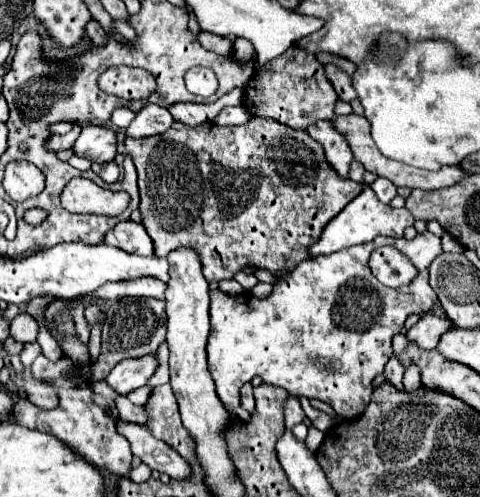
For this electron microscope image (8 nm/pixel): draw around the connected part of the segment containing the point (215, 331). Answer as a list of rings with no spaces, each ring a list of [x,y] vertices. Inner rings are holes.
[[[429,231],[419,233],[415,239],[377,237],[371,243],[301,261],[293,271],[277,279],[271,295],[265,299],[257,299],[251,293],[229,297],[219,289],[211,291],[211,332],[207,342],[207,359],[219,399],[225,405],[237,407],[241,385],[259,375],[263,383],[283,387],[291,395],[305,395],[307,399],[319,399],[331,405],[331,409],[343,419],[361,415],[371,399],[373,379],[383,373],[387,359],[393,355],[391,339],[403,329],[403,323],[411,313],[427,313],[437,303],[437,295],[429,285],[429,265],[437,255],[441,255],[441,251],[441,239]],[[381,245],[397,247],[415,263],[419,275],[409,285],[401,289],[389,289],[373,277],[367,261],[373,249]]]

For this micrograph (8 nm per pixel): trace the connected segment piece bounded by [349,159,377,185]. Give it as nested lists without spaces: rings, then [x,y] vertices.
[[[357,159],[351,161],[351,169],[349,169],[349,179],[355,181],[355,183],[365,183],[365,185],[371,185],[377,177],[371,175]]]

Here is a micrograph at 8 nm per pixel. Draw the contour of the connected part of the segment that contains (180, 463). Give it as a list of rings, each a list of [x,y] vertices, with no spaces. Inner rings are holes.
[[[117,421],[117,431],[131,443],[133,455],[139,457],[151,469],[167,473],[171,479],[177,481],[185,481],[191,477],[189,463],[177,451],[173,451],[165,441],[153,437],[147,427]]]

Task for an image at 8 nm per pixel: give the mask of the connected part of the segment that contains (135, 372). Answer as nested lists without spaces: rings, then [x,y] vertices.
[[[143,355],[137,359],[125,359],[113,367],[113,371],[107,375],[107,383],[121,395],[127,395],[133,389],[139,389],[147,385],[149,377],[157,369],[157,357],[155,355]]]

